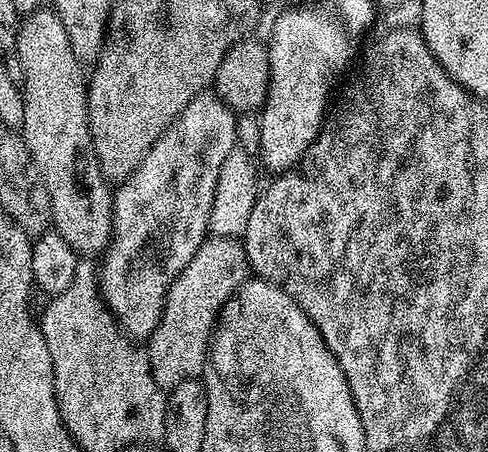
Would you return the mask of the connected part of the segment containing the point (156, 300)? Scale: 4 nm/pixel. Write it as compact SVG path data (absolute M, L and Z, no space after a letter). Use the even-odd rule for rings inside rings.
M210 91L199 93L156 139L144 163L113 190L114 236L96 276L106 308L131 339L149 339L154 334L172 283L208 236L216 179L224 159L236 147L237 120L221 97Z

